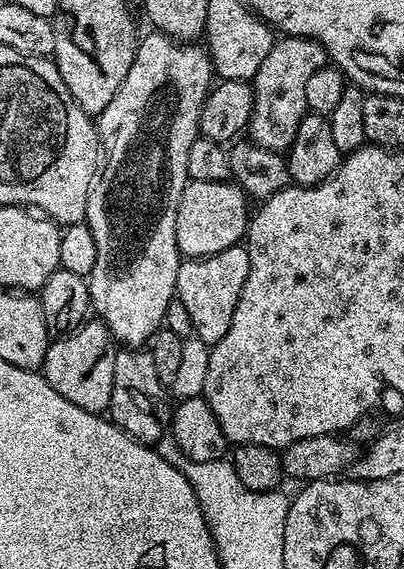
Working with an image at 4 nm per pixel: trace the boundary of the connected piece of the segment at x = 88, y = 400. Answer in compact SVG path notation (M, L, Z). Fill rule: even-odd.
M88 320L80 329L57 337L49 345L42 373L58 396L66 396L70 404L78 404L78 408L86 408L86 412L103 415L110 404L110 392L114 392L116 352L108 327L99 320Z

